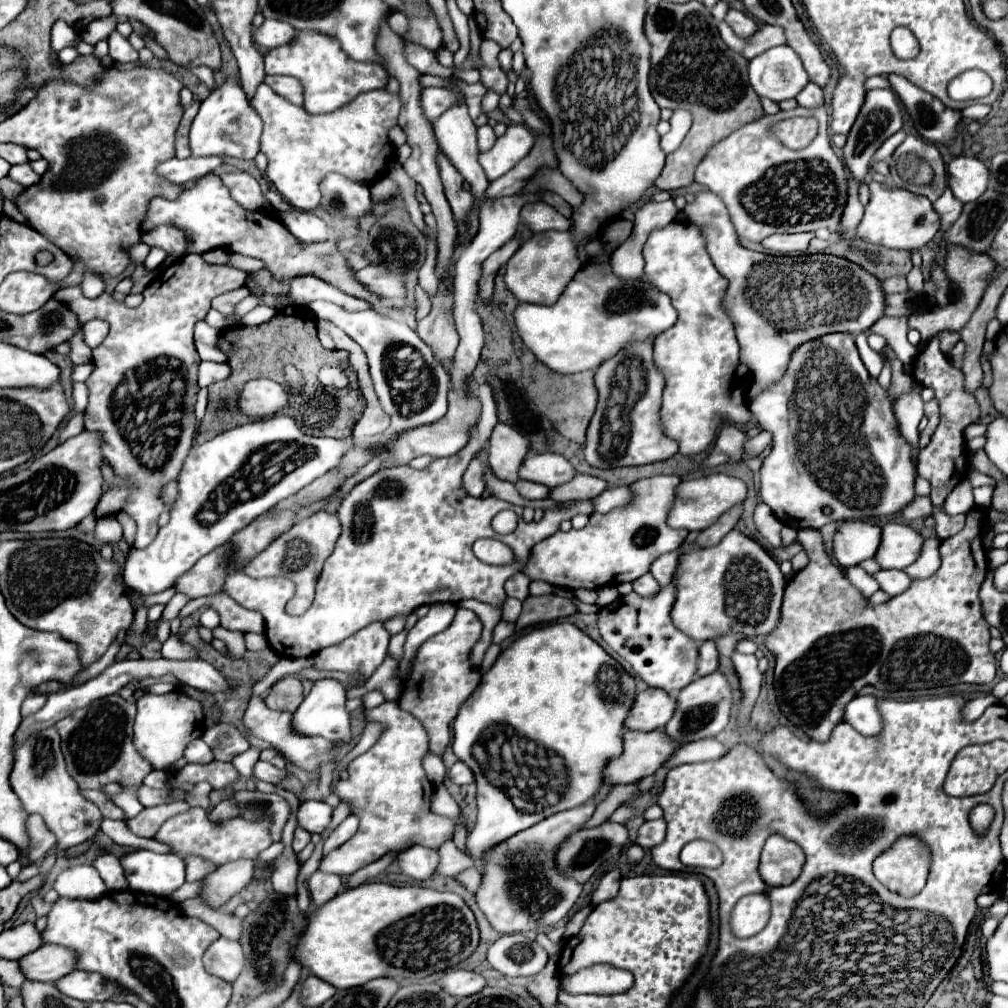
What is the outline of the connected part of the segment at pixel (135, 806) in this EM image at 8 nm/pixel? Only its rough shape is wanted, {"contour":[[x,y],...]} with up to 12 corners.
{"contour":[[124,787],[112,801],[122,805],[126,819],[144,809],[136,799],[136,791]]}

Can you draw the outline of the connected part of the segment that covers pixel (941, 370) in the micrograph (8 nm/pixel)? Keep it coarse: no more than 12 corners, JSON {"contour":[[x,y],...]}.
{"contour":[[938,337],[912,361],[914,381],[936,391],[940,425],[920,449],[918,475],[932,503],[968,475],[964,429],[978,419],[964,373]]}

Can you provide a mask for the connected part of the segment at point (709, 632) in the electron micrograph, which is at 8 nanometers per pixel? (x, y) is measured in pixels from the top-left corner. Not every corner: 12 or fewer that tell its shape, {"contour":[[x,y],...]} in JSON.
{"contour":[[742,531],[682,545],[672,623],[694,641],[776,627],[786,579]]}

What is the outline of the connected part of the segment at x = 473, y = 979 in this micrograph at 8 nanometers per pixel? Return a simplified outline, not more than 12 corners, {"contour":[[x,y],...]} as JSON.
{"contour":[[448,969],[438,983],[458,999],[486,985],[482,975]]}

